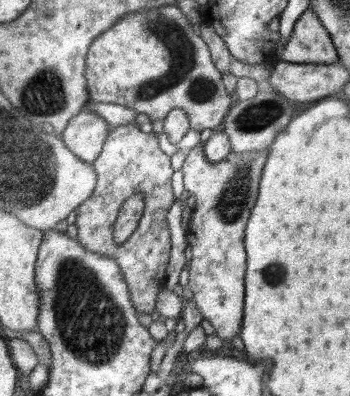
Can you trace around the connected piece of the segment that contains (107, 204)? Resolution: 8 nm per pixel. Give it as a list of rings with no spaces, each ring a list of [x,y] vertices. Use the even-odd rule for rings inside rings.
[[[135,124],[116,126],[114,131],[108,133],[101,153],[92,164],[97,176],[93,193],[81,203],[71,219],[78,229],[77,240],[87,251],[107,255],[119,265],[130,300],[139,314],[154,312],[157,294],[166,285],[171,249],[166,215],[177,199],[172,190],[174,170],[170,158],[159,148],[154,132],[144,133]],[[136,193],[143,196],[144,212],[131,236],[122,244],[116,244],[113,225],[117,213],[123,202]]]

